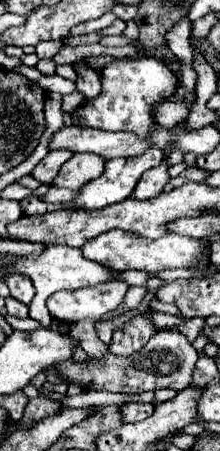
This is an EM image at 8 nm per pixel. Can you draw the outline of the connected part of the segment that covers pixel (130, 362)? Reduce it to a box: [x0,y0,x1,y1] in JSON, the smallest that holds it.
[45,330,197,394]

